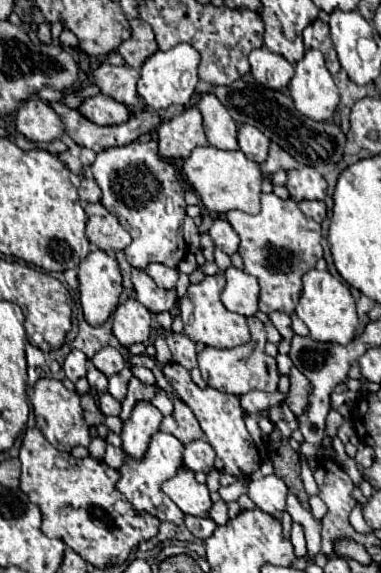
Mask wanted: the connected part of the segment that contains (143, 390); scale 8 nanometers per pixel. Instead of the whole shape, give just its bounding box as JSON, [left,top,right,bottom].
[120,377,159,421]

